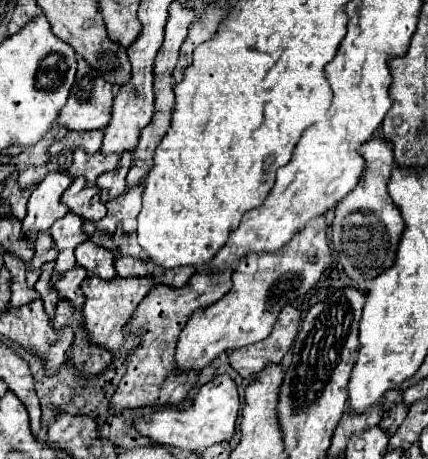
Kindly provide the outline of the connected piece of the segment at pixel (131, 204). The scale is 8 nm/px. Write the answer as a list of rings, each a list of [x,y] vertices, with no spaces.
[[[143,184],[127,188],[123,194],[119,194],[113,200],[107,200],[107,192],[101,192],[101,202],[107,208],[107,216],[95,224],[97,230],[113,234],[121,224],[127,234],[133,232],[137,228],[137,216],[141,210],[141,190]]]

